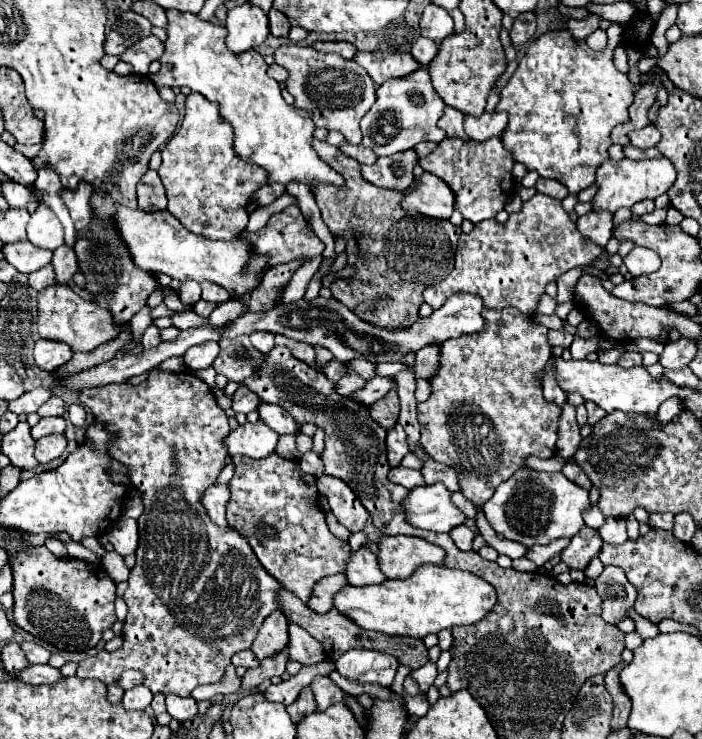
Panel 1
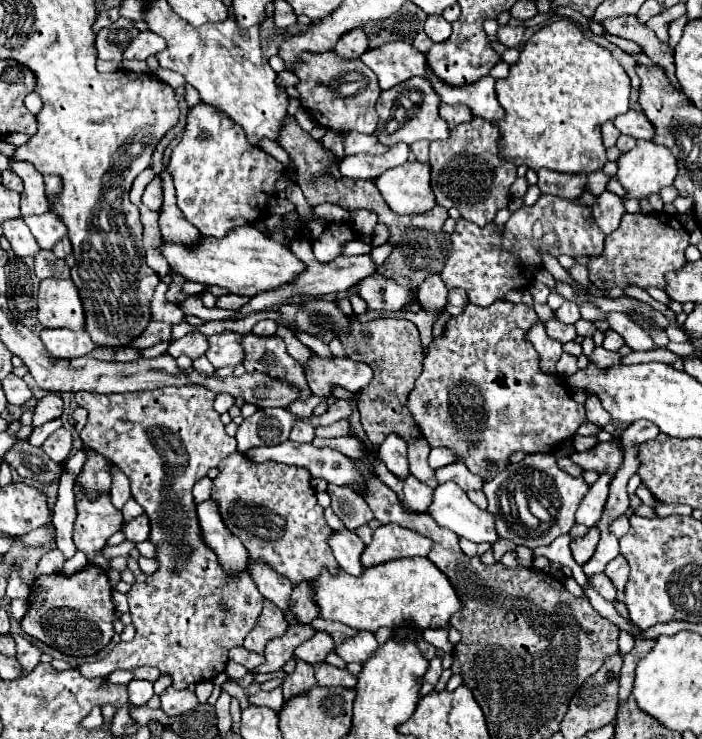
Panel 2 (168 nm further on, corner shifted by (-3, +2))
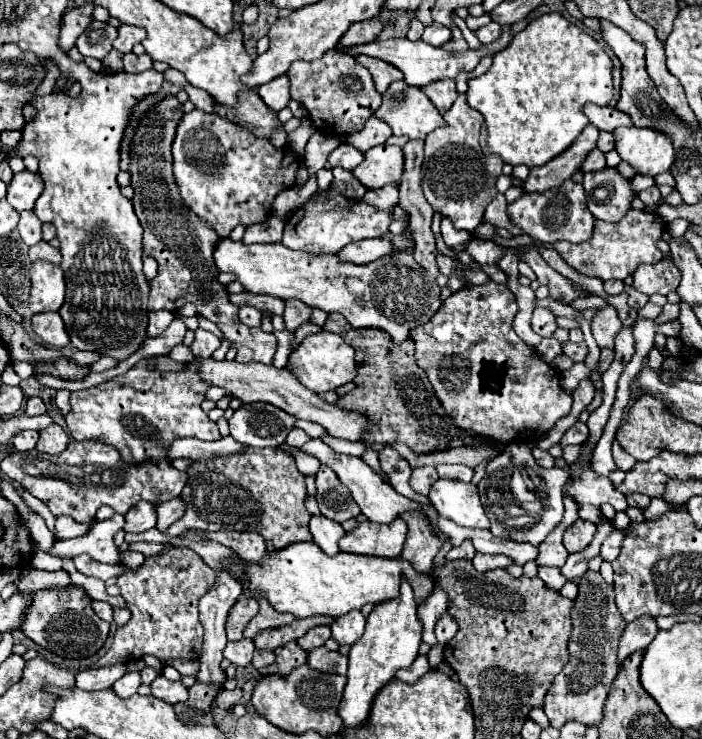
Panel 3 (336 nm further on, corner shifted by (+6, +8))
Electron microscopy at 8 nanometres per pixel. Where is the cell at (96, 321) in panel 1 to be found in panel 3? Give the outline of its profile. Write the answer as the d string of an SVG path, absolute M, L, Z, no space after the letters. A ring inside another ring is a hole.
M34 261L30 269L32 289L28 307L32 313L58 311L64 303L64 273L58 265L48 261Z

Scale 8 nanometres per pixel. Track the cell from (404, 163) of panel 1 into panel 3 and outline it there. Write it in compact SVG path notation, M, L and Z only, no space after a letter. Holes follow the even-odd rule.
M342 143L340 147L336 147L330 157L328 157L328 165L330 167L342 167L352 171L354 167L358 167L358 163L362 163L364 153L358 151L356 147L350 147L348 143Z

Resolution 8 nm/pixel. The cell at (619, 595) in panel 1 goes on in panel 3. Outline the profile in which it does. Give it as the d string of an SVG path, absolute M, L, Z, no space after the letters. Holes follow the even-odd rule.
M612 529L612 533L604 539L602 543L602 549L600 549L600 557L606 559L606 561L614 561L620 553L620 547L622 547L622 539L626 537L626 533L622 529Z

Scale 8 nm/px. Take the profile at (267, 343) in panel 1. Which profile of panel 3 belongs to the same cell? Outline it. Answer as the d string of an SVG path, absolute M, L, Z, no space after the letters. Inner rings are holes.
M240 307L238 319L244 325L248 325L248 327L260 327L260 317L262 317L262 313L258 313L254 307Z

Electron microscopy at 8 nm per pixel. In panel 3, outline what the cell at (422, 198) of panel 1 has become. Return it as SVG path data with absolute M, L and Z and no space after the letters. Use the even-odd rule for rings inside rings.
M376 145L364 153L364 161L352 173L368 189L398 183L398 179L402 177L402 149Z

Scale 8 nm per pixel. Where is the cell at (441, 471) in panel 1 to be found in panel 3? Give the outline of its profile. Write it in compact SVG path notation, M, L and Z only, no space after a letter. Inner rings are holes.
M438 465L436 469L438 469L438 475L442 479L452 479L452 481L466 481L466 483L470 483L472 475L474 475L474 469L466 467L466 465Z

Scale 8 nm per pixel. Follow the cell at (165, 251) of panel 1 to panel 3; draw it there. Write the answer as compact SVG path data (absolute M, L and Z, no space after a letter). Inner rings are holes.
M222 239L214 251L218 271L236 273L238 281L250 293L272 295L280 299L300 299L310 307L318 307L326 313L342 313L344 319L356 329L380 329L390 335L394 345L400 345L410 329L424 325L442 305L440 287L436 277L422 269L412 253L390 253L382 259L366 265L340 261L330 253L304 253L290 251L276 245L244 245Z

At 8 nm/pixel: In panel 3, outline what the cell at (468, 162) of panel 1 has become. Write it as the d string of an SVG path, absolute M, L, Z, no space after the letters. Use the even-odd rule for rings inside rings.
M460 93L458 99L454 101L454 105L450 107L450 111L444 113L444 121L446 125L432 131L426 137L426 159L422 165L422 191L426 201L432 205L434 211L438 211L442 217L448 217L456 229L464 229L464 231L474 231L484 215L484 209L488 207L488 203L494 199L496 195L496 179L498 175L502 175L502 159L492 157L482 153L480 149L480 127L484 123L482 115L478 111L474 111L468 103L466 103L466 95Z

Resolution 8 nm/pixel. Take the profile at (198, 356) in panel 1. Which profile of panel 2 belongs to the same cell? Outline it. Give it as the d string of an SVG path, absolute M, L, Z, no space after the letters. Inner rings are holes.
M193 331L189 335L185 335L183 339L177 339L177 341L171 341L167 353L171 357L179 357L179 355L187 355L191 357L193 361L203 357L207 353L207 337L199 331Z

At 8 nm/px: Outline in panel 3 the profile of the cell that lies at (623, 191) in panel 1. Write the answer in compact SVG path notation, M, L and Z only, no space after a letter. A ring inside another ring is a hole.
M618 127L614 129L616 151L624 161L634 165L638 173L656 177L668 171L674 161L674 147L668 135L650 127Z

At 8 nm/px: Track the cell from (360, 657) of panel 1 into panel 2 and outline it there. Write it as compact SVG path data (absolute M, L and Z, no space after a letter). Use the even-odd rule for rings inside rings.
M359 631L359 635L355 635L353 641L345 641L335 649L335 653L345 663L365 663L369 657L375 655L377 649L379 649L379 643L375 641L375 635L367 631Z

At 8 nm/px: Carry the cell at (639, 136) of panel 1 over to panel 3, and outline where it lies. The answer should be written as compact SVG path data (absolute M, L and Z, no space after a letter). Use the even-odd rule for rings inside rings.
M586 103L582 107L582 113L588 117L588 121L598 129L598 131L614 131L616 127L620 125L632 125L632 119L622 113L622 111L616 111L614 107L606 105L606 107L600 107L600 105L594 105L594 103Z

